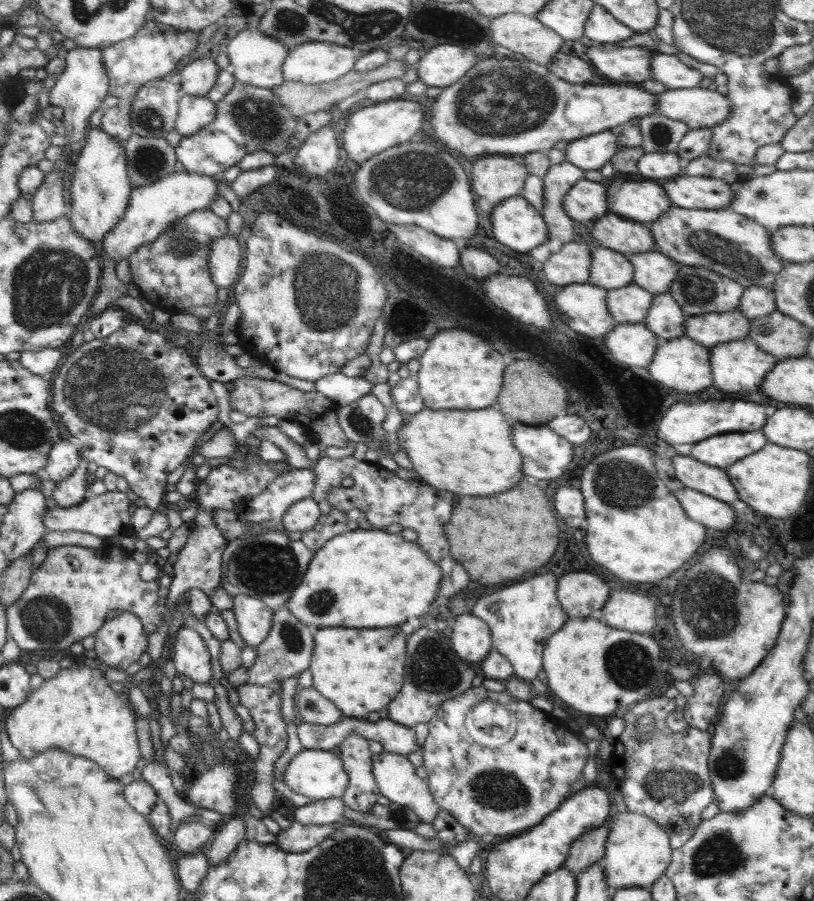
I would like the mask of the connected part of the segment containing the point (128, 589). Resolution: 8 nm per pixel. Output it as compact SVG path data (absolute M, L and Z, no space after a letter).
M109 543L96 549L77 545L50 547L45 560L31 573L28 587L20 599L8 608L7 632L24 650L66 650L74 642L82 642L86 636L96 634L113 610L135 614L142 621L147 635L170 614L173 627L194 629L203 638L211 656L213 683L223 684L228 692L229 705L235 709L240 703L239 687L233 687L223 673L219 661L221 640L189 610L177 613L158 604L159 581L140 579L139 570L140 565L129 551Z

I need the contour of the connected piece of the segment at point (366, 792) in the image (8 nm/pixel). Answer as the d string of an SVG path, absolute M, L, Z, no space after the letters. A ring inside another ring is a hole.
M350 734L331 751L341 758L348 773L348 787L341 797L347 809L366 813L376 804L379 791L372 772L372 755L368 740L359 734Z

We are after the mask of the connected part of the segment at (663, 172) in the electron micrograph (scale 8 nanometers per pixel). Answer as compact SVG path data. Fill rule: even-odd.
M651 152L644 153L637 162L637 173L646 179L669 178L678 176L684 167L676 152Z

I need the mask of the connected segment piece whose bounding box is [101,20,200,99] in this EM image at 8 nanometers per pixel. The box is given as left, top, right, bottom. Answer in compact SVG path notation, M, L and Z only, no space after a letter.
M145 21L134 36L107 46L101 50L102 62L109 80L109 94L119 99L128 99L144 84L170 74L179 60L188 56L198 47L198 31L177 31L158 21Z

